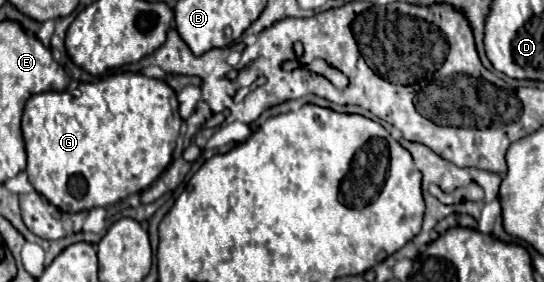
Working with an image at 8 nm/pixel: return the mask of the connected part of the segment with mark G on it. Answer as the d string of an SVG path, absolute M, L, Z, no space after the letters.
M130 71L106 75L96 83L80 83L78 95L68 91L32 95L22 117L28 179L40 195L66 213L112 205L132 193L140 193L160 177L172 161L182 127L178 107L176 93L164 81Z

